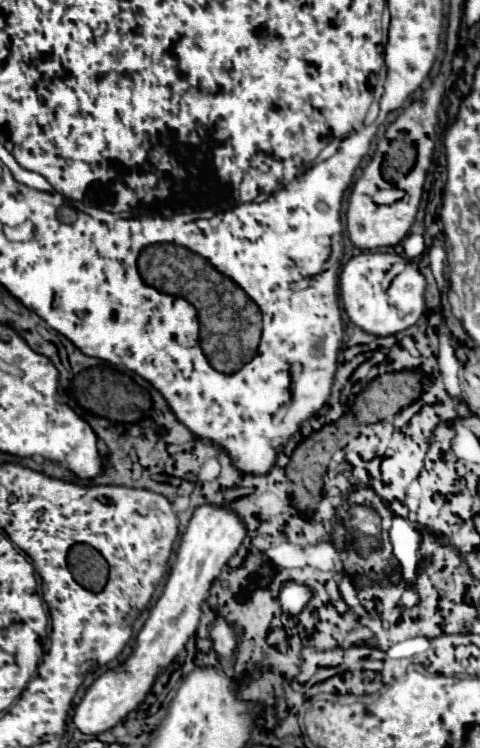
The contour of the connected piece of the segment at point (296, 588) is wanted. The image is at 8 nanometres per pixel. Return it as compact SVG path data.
M295 580L283 582L279 596L277 596L281 610L289 616L297 616L309 604L311 598L313 598L313 590L305 584L295 582Z

